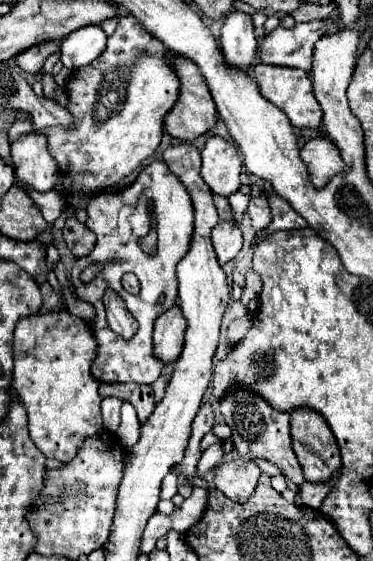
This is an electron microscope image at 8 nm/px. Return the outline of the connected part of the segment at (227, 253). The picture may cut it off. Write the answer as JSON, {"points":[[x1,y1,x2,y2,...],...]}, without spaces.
{"points":[[231,220,229,222,219,222,211,232,211,240,213,240,213,248,217,252,217,258,219,258,221,266,225,266,229,260,233,260,243,246,241,230]]}

